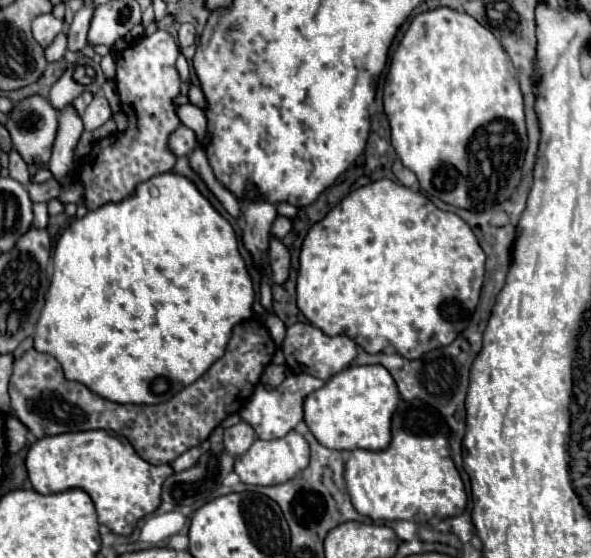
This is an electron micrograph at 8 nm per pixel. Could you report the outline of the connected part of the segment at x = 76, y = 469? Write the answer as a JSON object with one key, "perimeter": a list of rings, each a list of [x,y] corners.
{"perimeter":[[[106,430],[44,436],[28,448],[26,470],[32,488],[40,494],[54,494],[68,488],[82,488],[88,492],[100,524],[122,536],[132,534],[136,522],[160,506],[162,482],[172,474],[170,466],[152,466],[144,462],[130,442],[122,442]]]}

